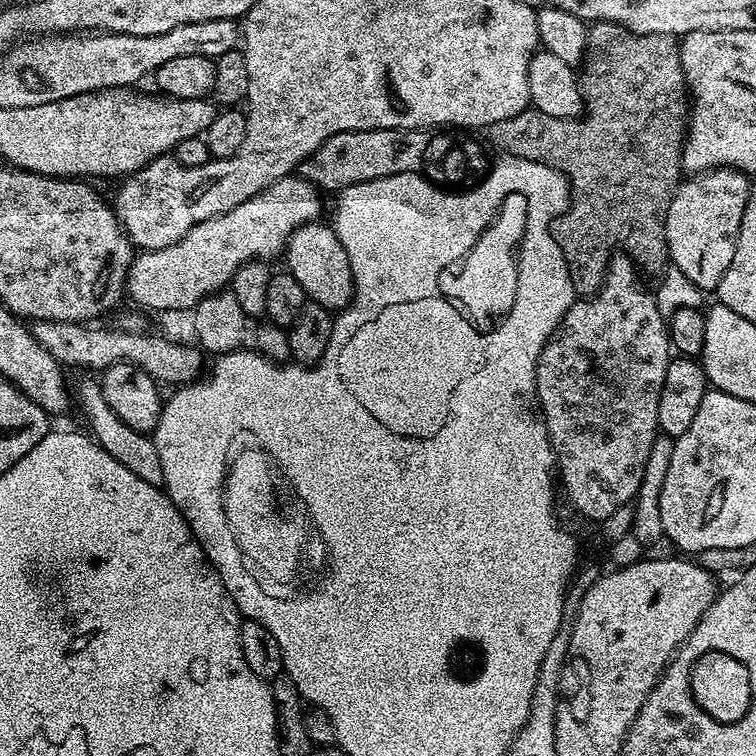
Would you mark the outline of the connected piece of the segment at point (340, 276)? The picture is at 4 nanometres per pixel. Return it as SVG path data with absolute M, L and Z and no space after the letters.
M309 222L293 230L286 245L287 256L287 271L292 273L298 286L302 286L305 297L311 303L320 304L329 310L347 306L352 298L350 258L331 223Z

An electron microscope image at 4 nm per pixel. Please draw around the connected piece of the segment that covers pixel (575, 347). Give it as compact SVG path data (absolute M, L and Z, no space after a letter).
M616 254L609 259L604 283L601 284L595 296L577 299L566 310L560 327L548 340L547 346L536 363L536 386L534 396L540 399L540 408L544 425L548 427L548 437L552 443L552 454L556 457L558 480L564 483L564 492L568 500L588 520L601 522L610 518L616 510L631 505L642 486L643 470L646 469L647 458L650 456L651 447L658 435L660 423L658 422L658 398L662 398L662 382L666 382L666 370L670 359L670 345L668 343L668 326L666 317L659 312L656 297L651 291L644 289L644 284L639 280L638 269L632 259L626 254Z

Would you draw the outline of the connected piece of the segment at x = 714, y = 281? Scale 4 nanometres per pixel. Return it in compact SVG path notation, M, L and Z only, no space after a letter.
M715 168L685 179L666 210L668 259L701 290L725 283L742 226L742 214L750 185L749 177L736 168Z

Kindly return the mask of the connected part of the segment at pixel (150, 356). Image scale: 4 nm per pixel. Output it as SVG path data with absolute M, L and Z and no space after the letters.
M37 320L35 323L31 325L31 332L42 344L42 346L46 346L46 350L50 350L50 354L54 354L54 358L58 361L58 363L62 366L67 366L69 369L72 368L97 368L97 370L103 370L105 368L109 368L110 366L114 366L115 364L133 364L134 366L138 366L142 370L146 370L146 374L150 374L152 379L159 382L161 385L164 384L172 384L171 386L183 386L186 384L192 383L194 380L201 379L202 373L206 368L206 360L204 364L204 359L206 359L205 353L201 351L199 347L193 346L191 348L188 344L179 344L176 340L167 340L164 336L148 336L145 331L143 332L122 332L117 330L115 327L112 328L92 328L96 326L89 326L87 323L81 322L79 324L75 324L74 322L58 322L57 320Z

